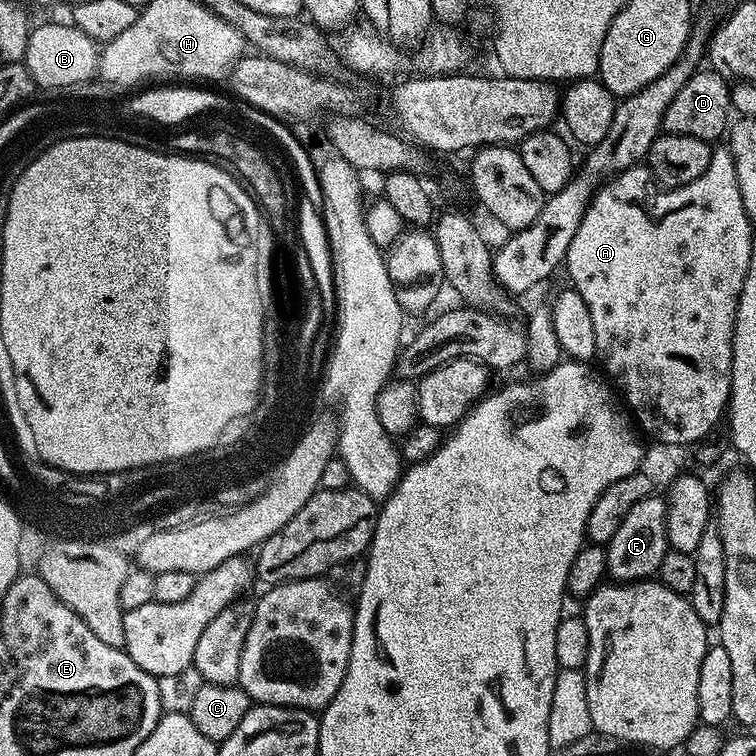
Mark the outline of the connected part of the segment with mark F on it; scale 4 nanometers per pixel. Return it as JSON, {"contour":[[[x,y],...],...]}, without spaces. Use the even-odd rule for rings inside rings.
{"contour":[[[653,494],[634,502],[630,514],[622,518],[622,526],[610,538],[606,546],[608,554],[608,576],[616,582],[635,582],[655,577],[660,571],[660,563],[670,551],[666,534],[666,514],[668,506],[663,495]]]}

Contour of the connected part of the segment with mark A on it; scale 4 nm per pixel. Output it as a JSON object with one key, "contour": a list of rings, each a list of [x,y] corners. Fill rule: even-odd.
{"contour":[[[728,146],[719,147],[713,147],[710,166],[706,166],[702,175],[694,178],[694,182],[677,188],[665,188],[657,184],[647,166],[627,168],[625,172],[620,172],[607,182],[601,183],[584,211],[582,226],[578,226],[578,234],[574,234],[574,242],[570,242],[566,261],[568,276],[572,279],[569,280],[571,287],[576,288],[578,294],[582,294],[582,299],[590,310],[590,318],[594,321],[594,342],[599,363],[604,363],[605,370],[616,379],[615,387],[619,389],[622,396],[624,391],[623,399],[626,404],[628,399],[627,407],[635,423],[641,429],[644,427],[652,435],[650,437],[653,441],[662,443],[692,446],[710,437],[708,435],[711,434],[712,427],[719,420],[721,423],[732,395],[732,335],[736,325],[736,307],[742,294],[746,270],[750,266],[750,254],[754,251],[754,244],[752,244],[754,224],[748,219],[747,212],[743,208],[732,152]]]}

